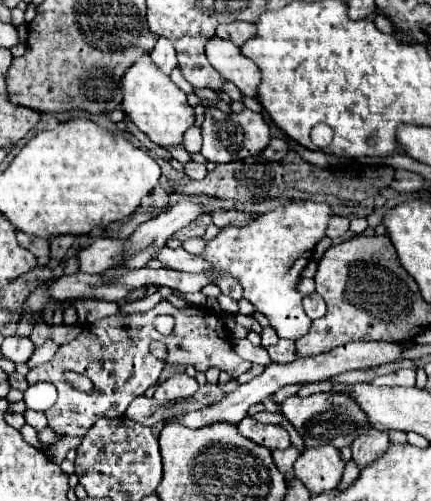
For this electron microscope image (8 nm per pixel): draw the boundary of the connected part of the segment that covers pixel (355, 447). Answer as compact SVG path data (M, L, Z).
M369 430L367 434L361 434L353 440L351 450L353 450L353 460L357 462L359 468L363 468L365 464L369 464L369 460L375 460L377 454L381 454L387 448L387 432L377 432L377 430Z

